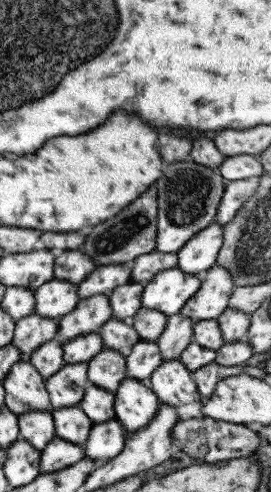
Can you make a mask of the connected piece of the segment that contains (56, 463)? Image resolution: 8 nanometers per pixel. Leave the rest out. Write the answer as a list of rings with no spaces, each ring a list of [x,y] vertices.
[[[57,437],[51,438],[50,442],[40,452],[38,474],[63,470],[63,468],[75,464],[84,457],[82,446],[64,442]]]

